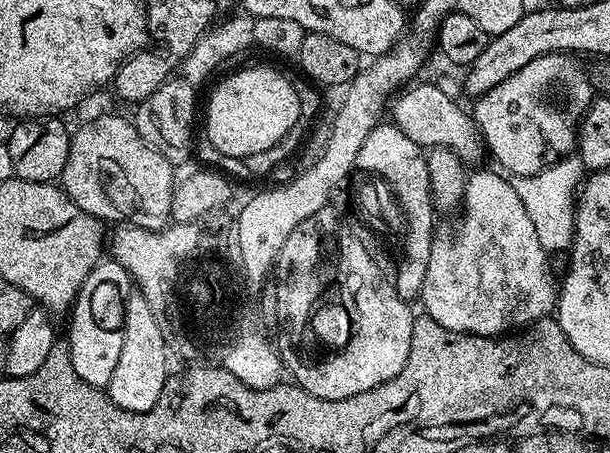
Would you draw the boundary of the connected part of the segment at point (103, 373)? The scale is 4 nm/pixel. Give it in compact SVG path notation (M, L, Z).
M101 260L86 276L86 280L80 286L80 293L76 295L76 301L70 311L72 324L68 328L66 345L70 352L70 360L74 364L74 372L86 380L91 386L107 387L110 376L114 376L114 367L118 365L118 356L122 356L123 333L119 329L107 330L100 323L96 310L92 307L92 297L100 290L100 285L106 282L125 281L124 269L114 260Z

